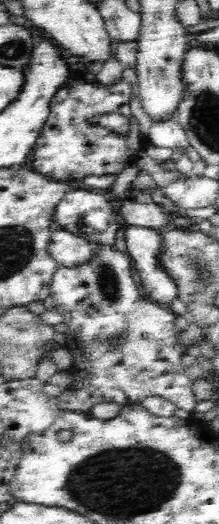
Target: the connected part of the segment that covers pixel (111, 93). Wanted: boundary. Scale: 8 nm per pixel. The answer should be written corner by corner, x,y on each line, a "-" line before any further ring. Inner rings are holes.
69,79
67,85
55,91
53,97
49,99
49,114
34,145
35,153
32,163
34,171
60,182
76,182
79,179
85,179
88,175
120,173
129,161
134,161
139,149
145,147
139,132
138,121
130,113
131,94
131,86
124,80
111,85
111,87
103,87
97,83
85,82
82,79
-
111,113
119,113
125,117
127,120
125,131
115,131
112,127
102,124
100,120

